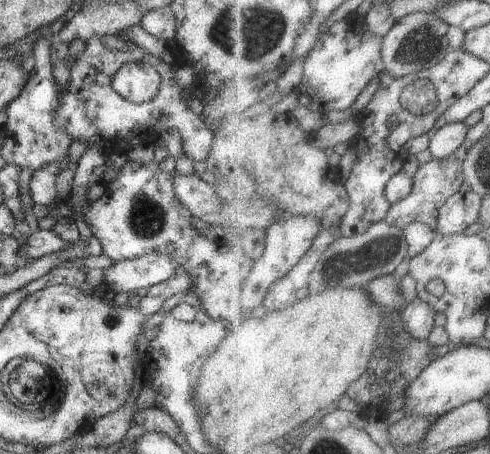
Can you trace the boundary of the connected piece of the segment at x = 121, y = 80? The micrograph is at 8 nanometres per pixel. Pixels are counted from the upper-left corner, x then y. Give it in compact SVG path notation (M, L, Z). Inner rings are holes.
M126 62L120 71L112 76L111 86L125 100L143 104L158 94L161 78L155 69L144 62Z

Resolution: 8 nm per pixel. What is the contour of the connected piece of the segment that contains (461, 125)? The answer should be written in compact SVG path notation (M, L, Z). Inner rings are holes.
M464 121L448 124L444 128L430 133L430 151L435 158L448 158L462 148L468 139L471 127Z

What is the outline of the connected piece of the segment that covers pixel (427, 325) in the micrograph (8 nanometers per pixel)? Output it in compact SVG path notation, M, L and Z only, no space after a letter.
M418 295L408 306L403 317L406 332L410 332L412 338L416 338L416 340L426 340L436 327L438 313L430 302L423 300Z

